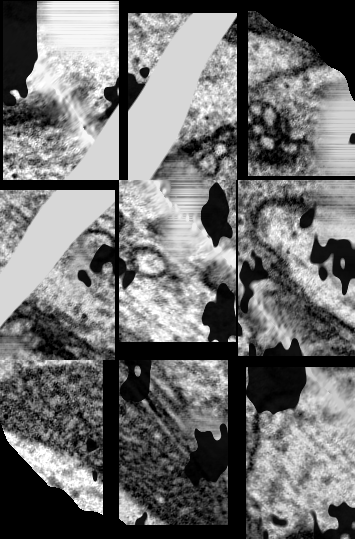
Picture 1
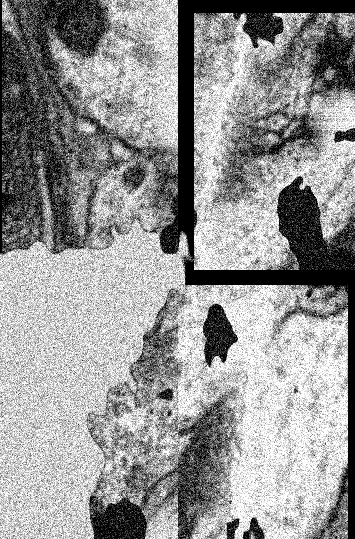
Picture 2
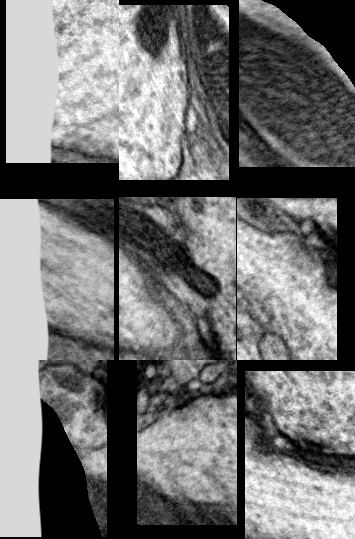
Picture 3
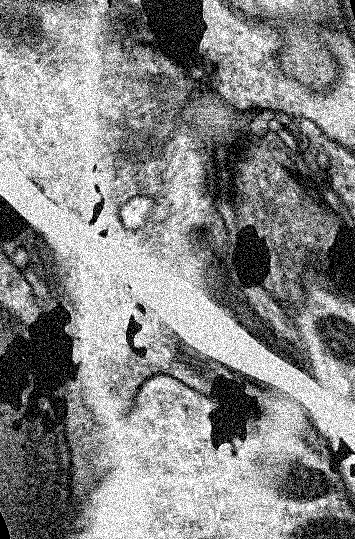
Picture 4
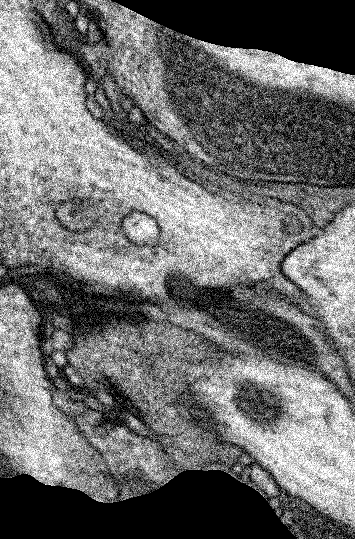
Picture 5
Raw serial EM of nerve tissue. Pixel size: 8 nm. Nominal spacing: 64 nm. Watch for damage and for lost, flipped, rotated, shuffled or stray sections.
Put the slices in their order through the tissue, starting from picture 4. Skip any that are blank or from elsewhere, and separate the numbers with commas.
4, 5, 1, 3, 2

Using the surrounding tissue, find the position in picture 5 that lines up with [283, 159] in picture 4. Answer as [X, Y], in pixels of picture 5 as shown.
[97, 374]

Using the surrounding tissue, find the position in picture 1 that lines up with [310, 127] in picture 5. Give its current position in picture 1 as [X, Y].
[137, 469]

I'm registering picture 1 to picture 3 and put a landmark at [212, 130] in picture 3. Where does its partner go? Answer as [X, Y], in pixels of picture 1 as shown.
[189, 431]

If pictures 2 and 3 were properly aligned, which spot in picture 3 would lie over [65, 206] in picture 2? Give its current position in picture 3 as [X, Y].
[254, 149]

